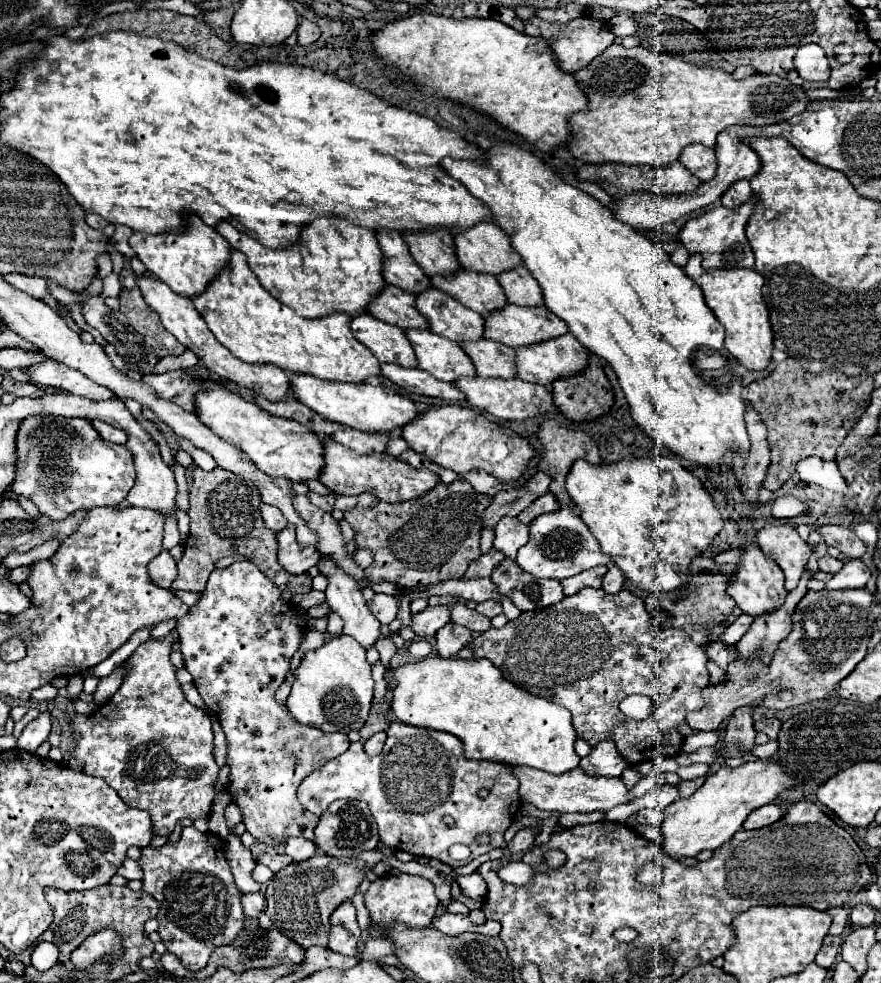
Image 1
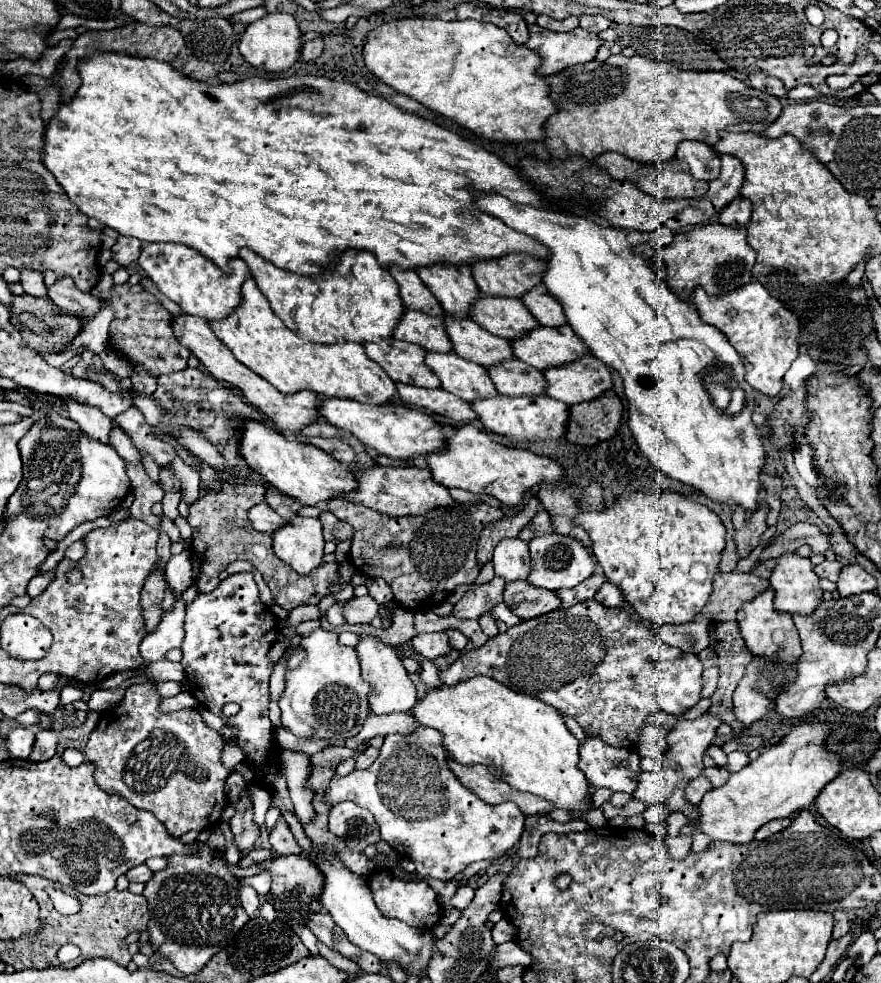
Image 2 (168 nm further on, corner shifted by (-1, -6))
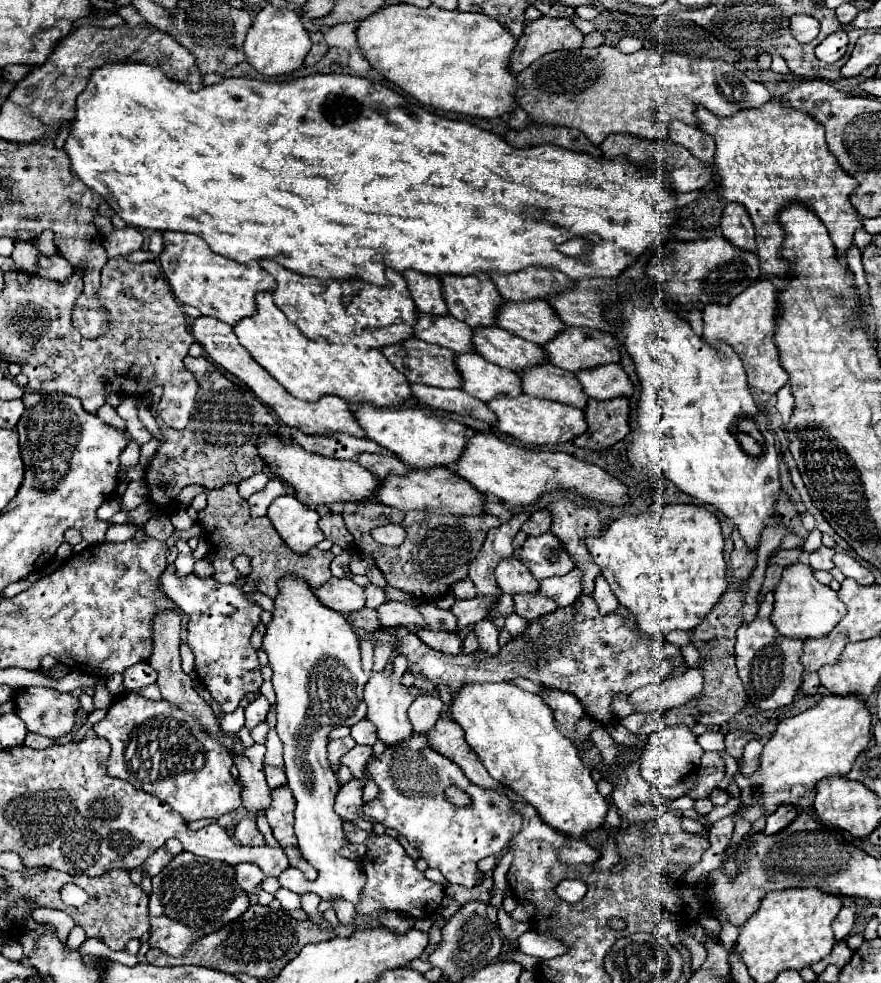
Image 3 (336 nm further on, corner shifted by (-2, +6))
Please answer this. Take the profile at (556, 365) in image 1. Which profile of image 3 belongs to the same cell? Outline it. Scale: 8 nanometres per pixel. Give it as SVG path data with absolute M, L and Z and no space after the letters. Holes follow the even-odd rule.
M608 364L600 368L582 370L576 374L588 398L612 400L616 396L632 396L634 386L620 364Z

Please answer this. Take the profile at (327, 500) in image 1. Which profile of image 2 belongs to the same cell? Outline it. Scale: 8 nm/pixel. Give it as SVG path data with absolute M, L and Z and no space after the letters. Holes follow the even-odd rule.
M327 510L319 514L319 520L323 524L325 540L345 540L345 538L353 536L353 528L347 522L343 522L337 516L333 516L331 512L327 512Z

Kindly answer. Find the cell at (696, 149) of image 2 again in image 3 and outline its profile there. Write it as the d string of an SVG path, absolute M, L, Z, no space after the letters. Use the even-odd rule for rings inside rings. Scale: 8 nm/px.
M672 120L668 126L668 136L672 142L682 144L684 148L692 150L694 156L712 164L714 162L714 140L710 134L702 132L698 126L684 124L680 120Z

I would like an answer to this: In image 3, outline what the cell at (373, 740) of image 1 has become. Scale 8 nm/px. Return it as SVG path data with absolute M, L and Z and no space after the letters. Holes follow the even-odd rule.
M354 746L342 760L342 766L348 766L354 778L362 778L364 776L364 766L368 762L368 758L372 756L372 748L370 746Z

